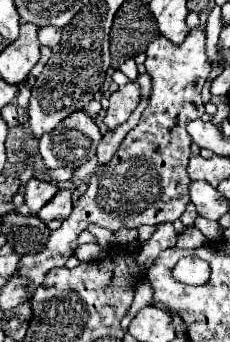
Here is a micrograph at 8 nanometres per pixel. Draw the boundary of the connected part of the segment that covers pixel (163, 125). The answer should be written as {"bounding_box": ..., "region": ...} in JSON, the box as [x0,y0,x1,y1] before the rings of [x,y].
{"bounding_box":[16,26,212,296],"region":[[[204,26],[192,28],[182,44],[172,44],[166,36],[158,36],[148,46],[146,56],[146,72],[152,78],[152,94],[138,126],[126,134],[114,158],[96,168],[90,176],[88,192],[80,196],[62,226],[50,232],[46,248],[20,258],[16,274],[30,280],[26,286],[28,296],[36,292],[52,268],[66,264],[66,260],[74,254],[78,234],[88,228],[88,222],[98,222],[108,230],[124,226],[138,228],[142,224],[154,226],[160,222],[174,222],[190,202],[190,176],[186,168],[192,142],[186,132],[186,122],[204,114],[200,92],[212,70],[206,56],[206,30]]]}

